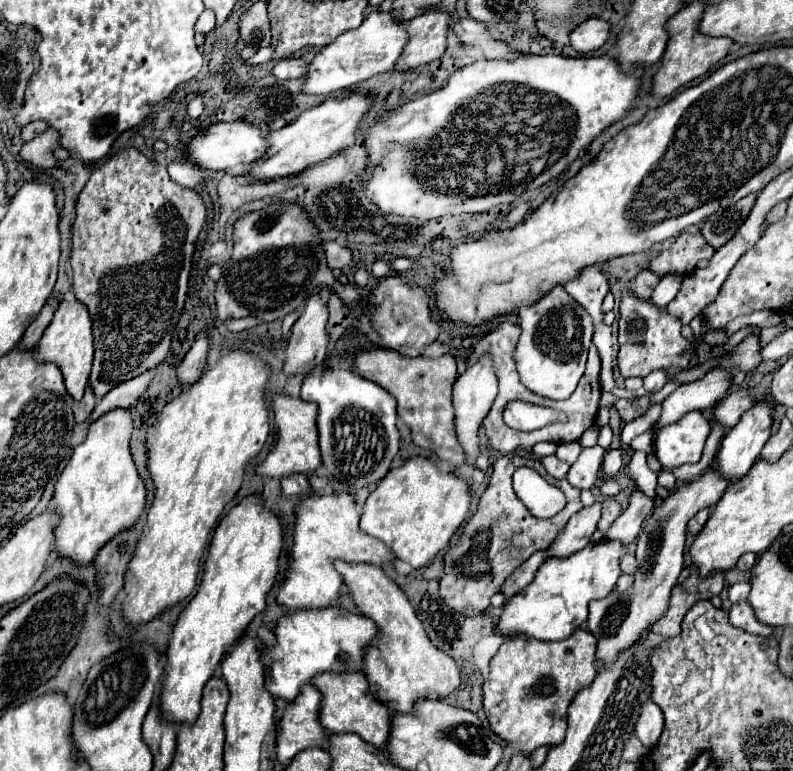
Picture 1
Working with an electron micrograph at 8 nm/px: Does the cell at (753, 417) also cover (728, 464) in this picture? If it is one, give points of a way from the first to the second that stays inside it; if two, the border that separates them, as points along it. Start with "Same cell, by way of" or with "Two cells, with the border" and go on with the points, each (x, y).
Same cell, by way of (734, 441)

